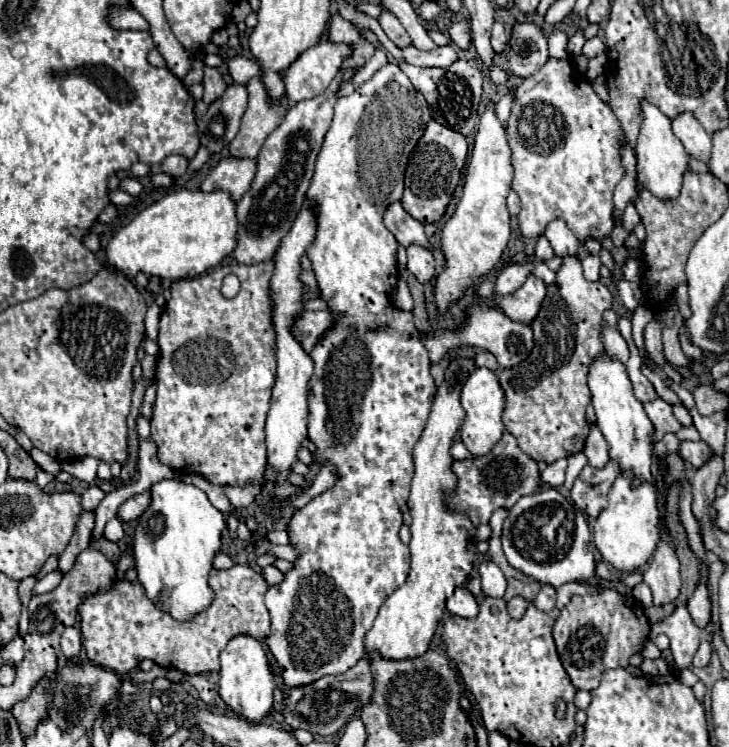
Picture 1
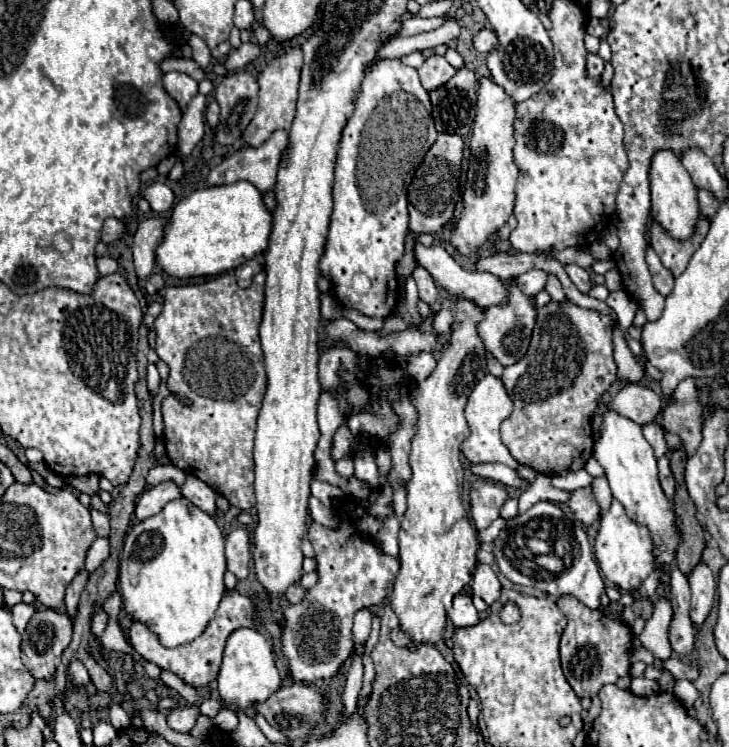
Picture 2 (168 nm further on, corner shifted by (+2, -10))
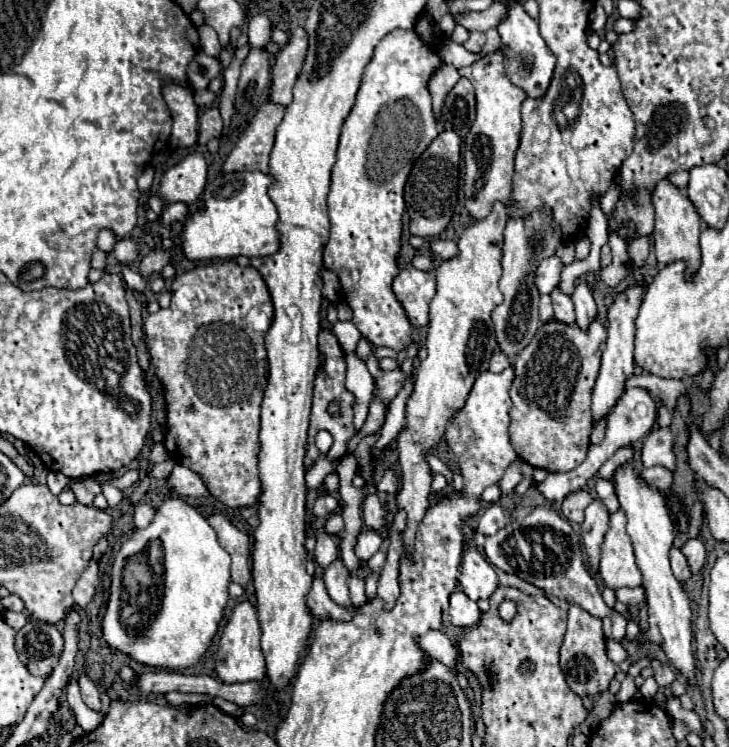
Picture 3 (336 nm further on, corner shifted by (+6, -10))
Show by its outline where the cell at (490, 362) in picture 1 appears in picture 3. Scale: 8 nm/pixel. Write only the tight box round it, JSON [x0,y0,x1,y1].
[489,353,511,373]

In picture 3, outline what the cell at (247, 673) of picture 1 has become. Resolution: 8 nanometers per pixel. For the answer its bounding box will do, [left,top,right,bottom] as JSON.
[215,601,267,683]

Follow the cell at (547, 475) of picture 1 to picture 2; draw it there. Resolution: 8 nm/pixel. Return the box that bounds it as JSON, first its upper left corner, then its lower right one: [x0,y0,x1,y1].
[553,469,593,491]

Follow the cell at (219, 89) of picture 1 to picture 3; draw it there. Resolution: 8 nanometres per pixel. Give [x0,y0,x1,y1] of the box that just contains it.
[197,107,223,145]

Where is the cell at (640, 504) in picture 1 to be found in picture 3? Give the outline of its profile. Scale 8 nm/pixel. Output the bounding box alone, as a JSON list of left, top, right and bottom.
[599,511,641,589]

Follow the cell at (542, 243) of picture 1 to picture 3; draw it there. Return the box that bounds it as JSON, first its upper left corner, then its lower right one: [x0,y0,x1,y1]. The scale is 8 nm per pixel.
[551,287,575,323]

